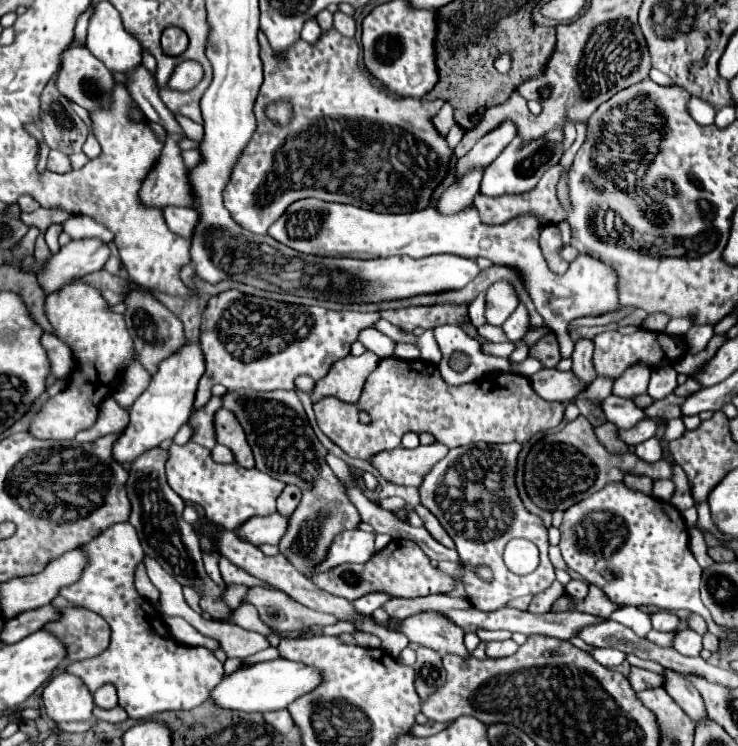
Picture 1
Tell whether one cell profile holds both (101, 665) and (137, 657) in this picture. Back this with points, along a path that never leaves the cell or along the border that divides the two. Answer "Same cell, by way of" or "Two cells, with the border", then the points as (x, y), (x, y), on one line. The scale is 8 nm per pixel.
Same cell, by way of (120, 661)

